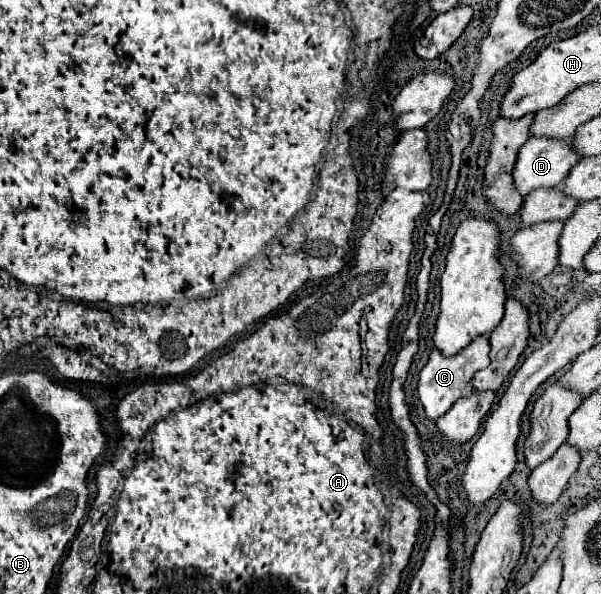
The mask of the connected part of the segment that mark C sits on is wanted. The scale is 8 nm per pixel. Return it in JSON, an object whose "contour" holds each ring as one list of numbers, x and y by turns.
{"contour":[[489,335,475,339,469,347,465,347,459,355,453,357,443,357,439,351,433,351,429,355,427,365,421,369,417,383,417,395,419,395,419,403,425,409,425,417,431,421,439,419,463,395,463,389,469,385,473,375,479,369,487,367,487,363,489,363]]}

